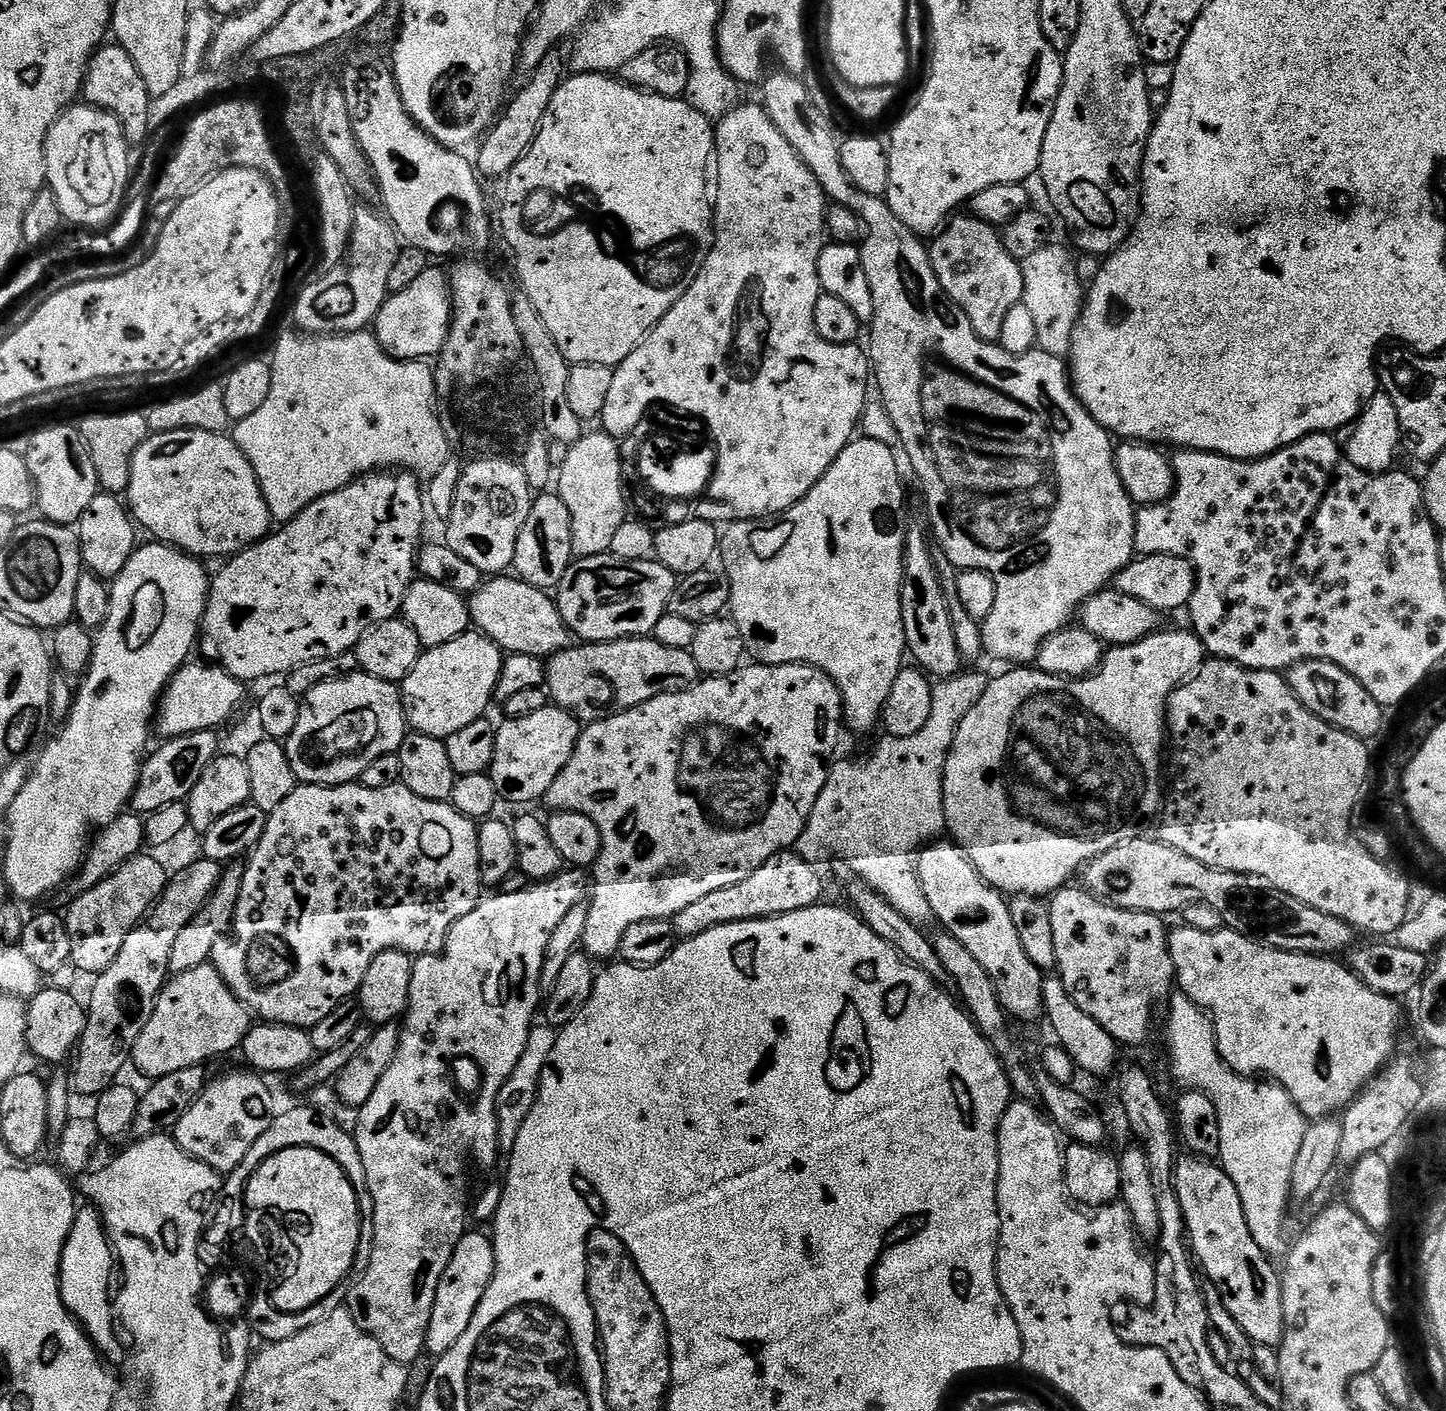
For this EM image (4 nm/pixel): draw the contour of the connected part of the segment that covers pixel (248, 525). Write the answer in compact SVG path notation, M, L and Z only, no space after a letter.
M187 428L149 435L132 459L126 504L133 521L143 531L145 528L152 535L149 537L155 538L161 544L170 544L197 558L205 558L204 556L231 558L237 552L251 548L263 540L269 535L274 524L250 462L234 443L231 435L219 432L203 432Z

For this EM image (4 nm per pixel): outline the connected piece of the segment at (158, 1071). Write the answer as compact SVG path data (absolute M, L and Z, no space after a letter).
M209 962L194 966L182 974L172 976L156 999L154 1014L138 1042L134 1042L131 1063L144 1076L159 1078L186 1070L190 1066L207 1065L215 1056L224 1056L243 1045L248 1029L254 1023L244 1003L234 995L230 986L218 974L216 965Z

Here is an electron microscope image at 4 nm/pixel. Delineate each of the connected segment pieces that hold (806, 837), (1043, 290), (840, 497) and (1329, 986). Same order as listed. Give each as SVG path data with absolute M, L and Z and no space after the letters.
M967 670L961 671L959 674L949 678L941 679L939 682L933 683L932 686L932 705L930 706L930 718L926 721L926 726L922 726L922 730L918 730L918 734L910 734L910 738L898 738L897 736L885 735L884 740L880 740L876 744L876 749L865 758L860 760L840 760L828 769L828 777L826 778L826 786L822 786L822 794L818 794L818 802L814 802L814 810L808 819L808 825L804 828L798 841L798 851L805 860L816 862L823 852L829 852L830 855L836 856L837 861L843 862L850 866L850 870L854 870L854 874L861 876L878 895L894 906L894 910L898 910L898 914L902 914L902 918L910 918L912 924L921 926L927 925L927 920L933 919L930 910L930 902L926 902L926 894L922 894L922 882L918 882L918 874L916 873L916 857L920 849L941 839L940 835L945 835L946 825L944 823L944 767L946 766L946 758L949 750L952 749L952 743L956 737L956 732L960 728L962 718L966 718L966 714L976 704L978 695L978 684L976 688L976 676Z
M1049 242L1043 248L1039 248L1030 258L1022 261L1022 278L1024 279L1024 298L1022 303L1030 310L1034 318L1039 351L1058 356L1067 357L1072 350L1072 335L1076 329L1076 323L1080 317L1080 311L1084 309L1085 285L1081 284L1076 273L1076 260L1060 244Z
M863 438L853 439L845 446L842 454L826 470L826 474L790 510L769 520L737 520L723 529L718 549L719 563L724 563L723 571L730 586L730 618L742 630L744 647L753 661L762 664L809 664L822 670L838 686L840 697L844 703L843 723L848 724L856 732L868 732L879 725L886 706L886 698L890 698L890 689L894 686L894 678L898 678L900 669L906 664L906 630L902 626L902 574L904 573L904 537L903 531L896 529L895 512L904 504L904 488L900 485L900 468L896 465L897 453L890 446L882 446L882 442L874 442Z
M1187 926L1179 927L1176 929L1173 927L1168 933L1168 949L1176 971L1175 983L1179 991L1189 996L1199 1008L1203 1008L1212 1020L1216 1031L1216 1049L1219 1050L1220 1057L1239 1076L1264 1077L1282 1085L1286 1094L1290 1094L1298 1110L1309 1121L1322 1120L1326 1116L1339 1113L1347 1108L1372 1083L1374 1077L1380 1073L1380 1069L1385 1068L1388 1061L1397 1055L1396 1039L1400 1036L1400 1008L1396 1004L1399 1003L1393 997L1383 996L1370 990L1366 982L1362 982L1352 973L1347 963L1340 961L1339 964L1339 959L1327 956L1307 956L1301 952L1283 952L1277 948L1267 948L1265 944L1251 940L1235 928L1222 927L1217 932L1211 932L1210 930L1194 930Z

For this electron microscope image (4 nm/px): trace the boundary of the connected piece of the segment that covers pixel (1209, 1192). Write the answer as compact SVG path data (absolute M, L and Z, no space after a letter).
M1184 1154L1177 1159L1174 1186L1182 1206L1186 1240L1199 1271L1218 1290L1222 1306L1230 1310L1230 1318L1242 1326L1253 1345L1276 1348L1284 1336L1281 1273L1277 1265L1275 1268L1268 1261L1269 1253L1254 1242L1254 1234L1246 1226L1246 1210L1242 1210L1238 1186L1230 1182L1219 1163L1195 1154Z

